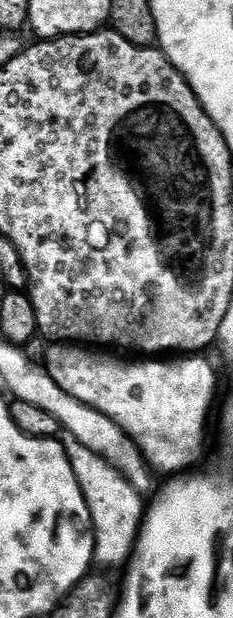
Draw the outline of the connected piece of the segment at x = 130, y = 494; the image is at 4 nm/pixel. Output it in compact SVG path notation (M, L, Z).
M67 438L65 445L68 461L72 461L72 473L76 473L76 481L80 485L94 526L94 563L102 567L121 568L129 564L130 555L134 552L134 542L138 540L138 531L142 528L143 496L117 467L100 453L88 449L88 445L72 438Z

